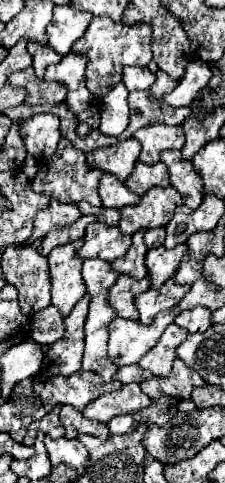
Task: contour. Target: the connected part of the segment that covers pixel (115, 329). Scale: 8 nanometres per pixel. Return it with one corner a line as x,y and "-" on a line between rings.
160,311
152,325
142,325
140,321
120,319
116,317
108,329
110,329
110,341
108,341
108,357
114,365
132,365
138,363
160,339
162,331
174,323
176,315
170,315
168,311

